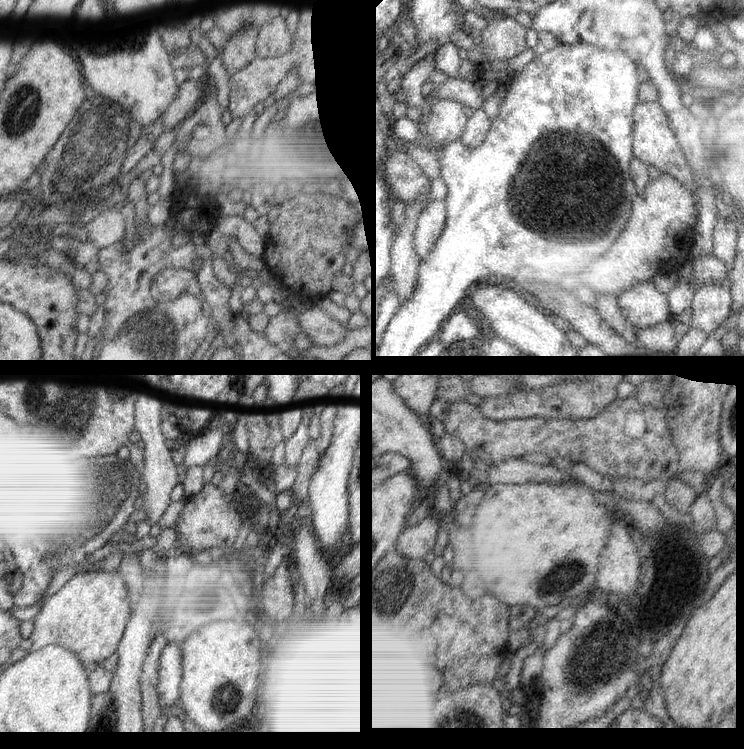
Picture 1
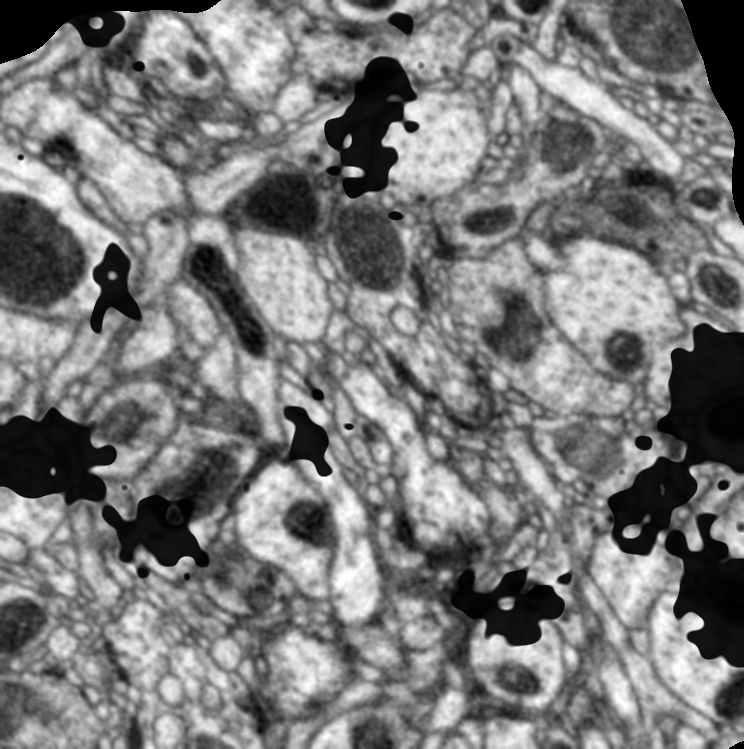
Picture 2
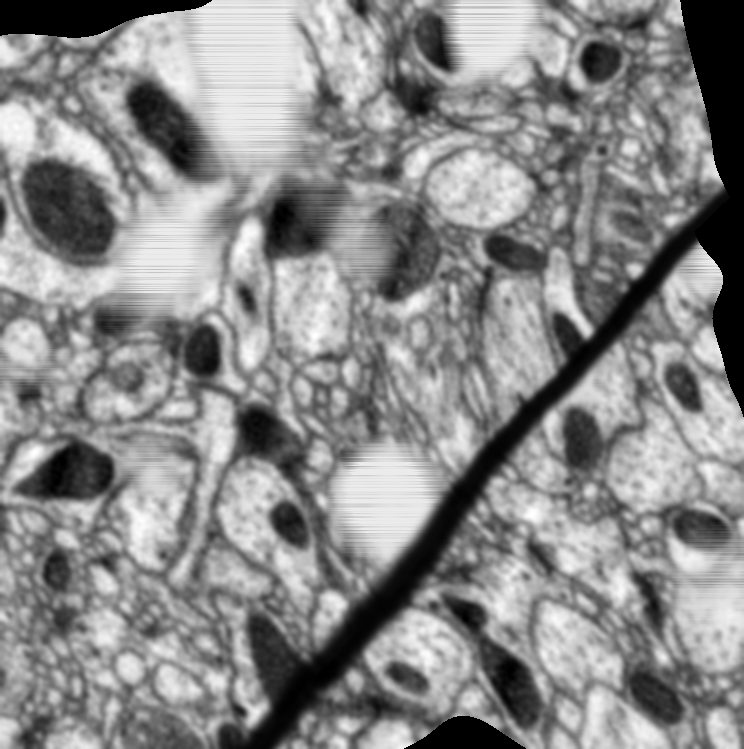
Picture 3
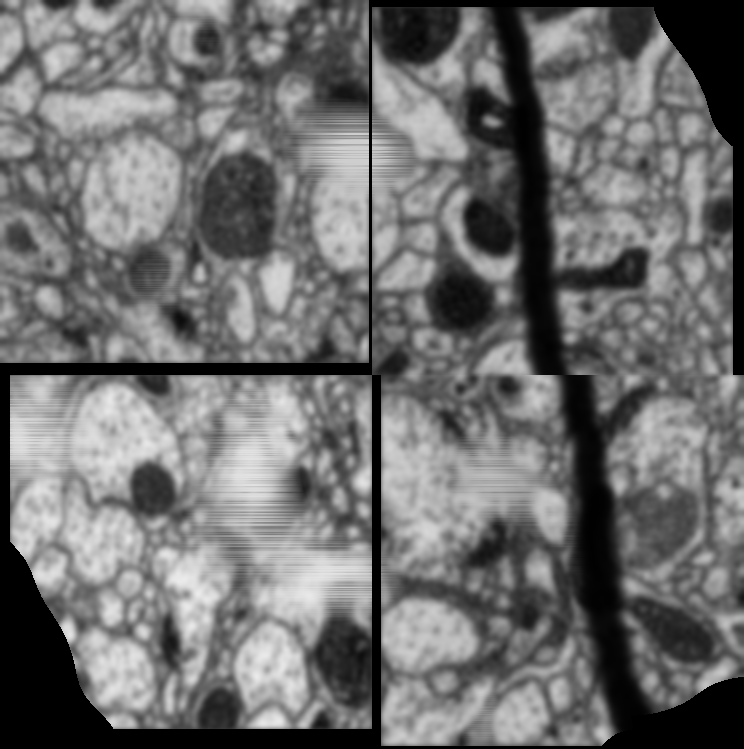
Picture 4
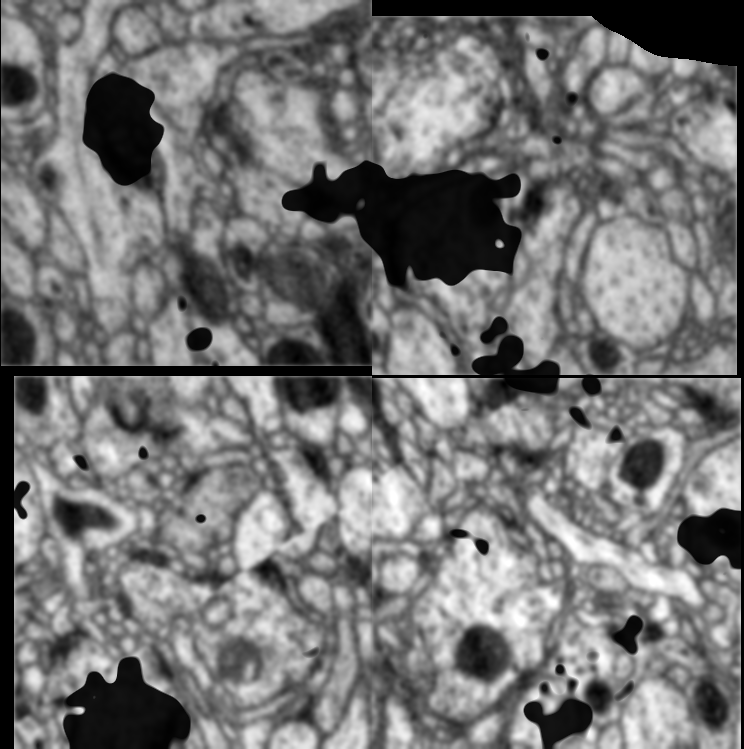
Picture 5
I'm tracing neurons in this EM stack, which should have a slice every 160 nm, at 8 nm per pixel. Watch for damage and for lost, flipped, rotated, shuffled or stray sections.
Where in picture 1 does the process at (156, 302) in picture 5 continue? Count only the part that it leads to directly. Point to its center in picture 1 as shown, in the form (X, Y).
(644, 303)

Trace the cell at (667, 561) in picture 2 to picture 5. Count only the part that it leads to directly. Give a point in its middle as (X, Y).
(655, 716)

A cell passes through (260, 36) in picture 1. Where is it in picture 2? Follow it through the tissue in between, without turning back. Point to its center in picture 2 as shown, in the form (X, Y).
(9, 546)

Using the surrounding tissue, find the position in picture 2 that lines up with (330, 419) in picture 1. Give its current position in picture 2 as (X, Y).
(334, 461)

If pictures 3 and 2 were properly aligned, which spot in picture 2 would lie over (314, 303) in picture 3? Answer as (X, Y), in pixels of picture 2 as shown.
(305, 293)

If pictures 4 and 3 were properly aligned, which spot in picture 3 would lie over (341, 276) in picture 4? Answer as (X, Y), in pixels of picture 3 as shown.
(357, 367)

